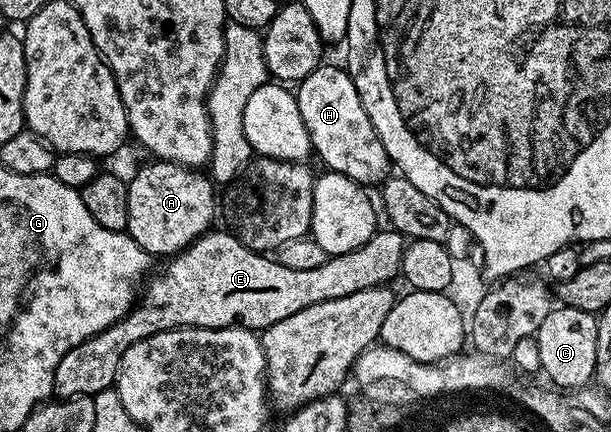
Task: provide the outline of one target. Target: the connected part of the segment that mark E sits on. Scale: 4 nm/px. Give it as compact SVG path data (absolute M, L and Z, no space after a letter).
M378 230L367 242L363 242L363 246L347 254L328 257L323 266L315 266L315 270L291 270L272 255L262 254L243 246L243 242L239 242L239 238L232 232L217 231L206 232L194 244L176 253L166 263L170 264L157 277L154 275L148 281L149 289L147 284L123 319L115 322L107 330L87 338L79 346L67 350L67 354L63 354L63 362L55 366L53 379L53 396L58 401L68 402L79 396L94 397L97 393L114 387L117 371L127 346L135 346L135 342L151 338L151 334L159 334L172 328L192 327L264 330L275 326L275 322L283 322L283 318L291 318L291 314L299 314L299 310L307 310L307 306L315 306L319 302L331 302L335 298L347 298L347 294L359 294L359 290L388 285L393 282L389 280L396 281L401 275L403 250L407 243L406 237L400 232Z

